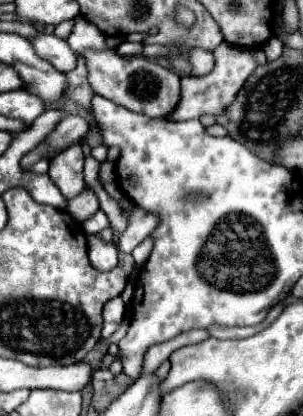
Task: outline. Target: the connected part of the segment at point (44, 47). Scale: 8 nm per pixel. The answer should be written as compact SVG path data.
M38 36L32 40L38 54L42 54L54 68L68 74L76 68L78 56L70 50L70 46L56 36Z

